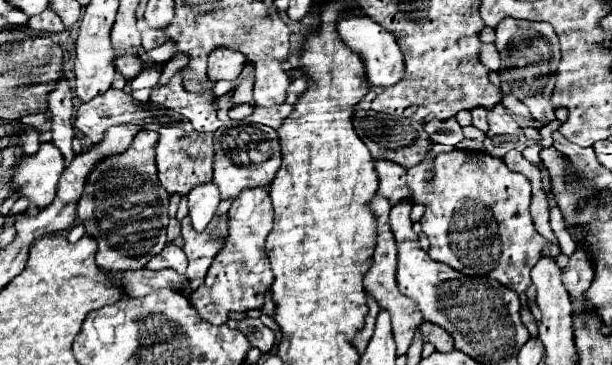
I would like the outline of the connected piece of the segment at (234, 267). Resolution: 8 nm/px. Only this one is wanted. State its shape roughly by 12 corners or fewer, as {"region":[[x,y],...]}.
{"region":[[244,190],[190,304],[210,324],[262,308],[272,202]]}

